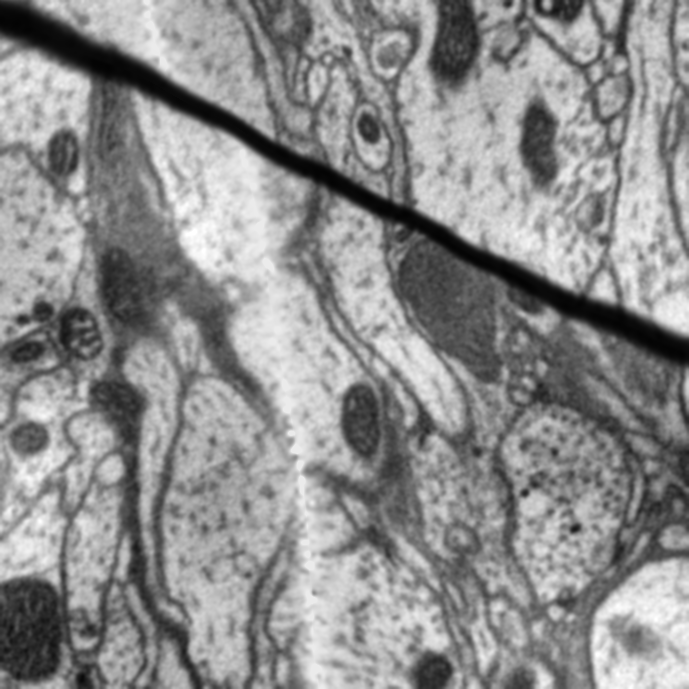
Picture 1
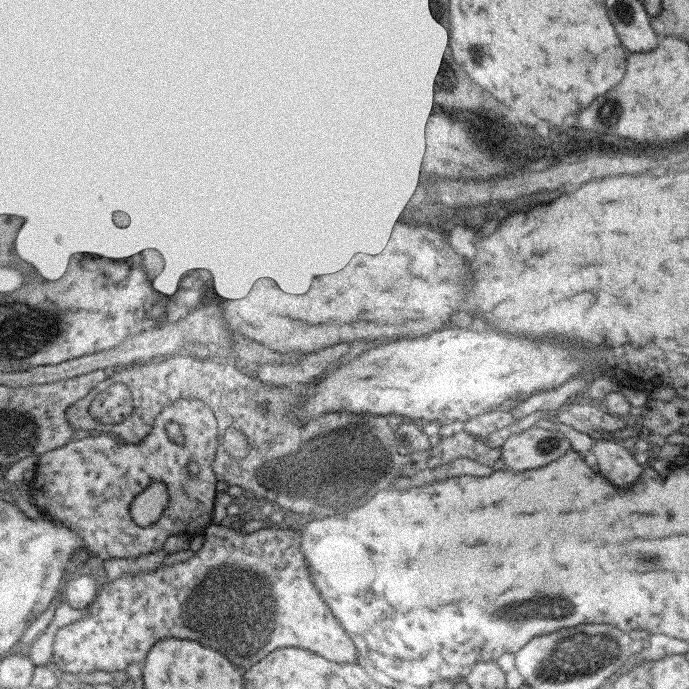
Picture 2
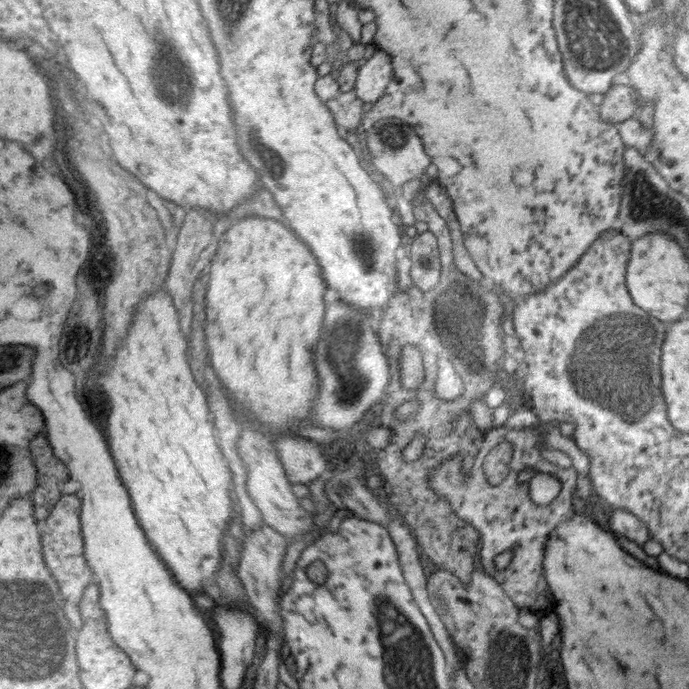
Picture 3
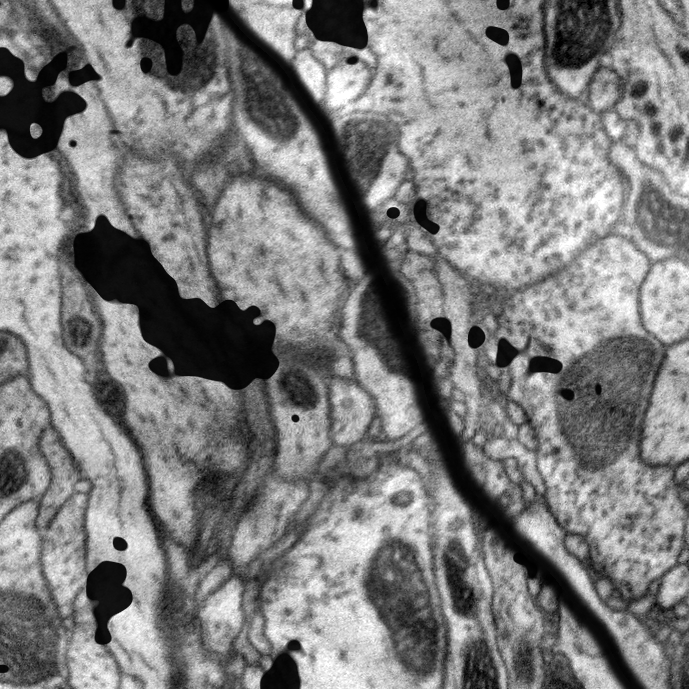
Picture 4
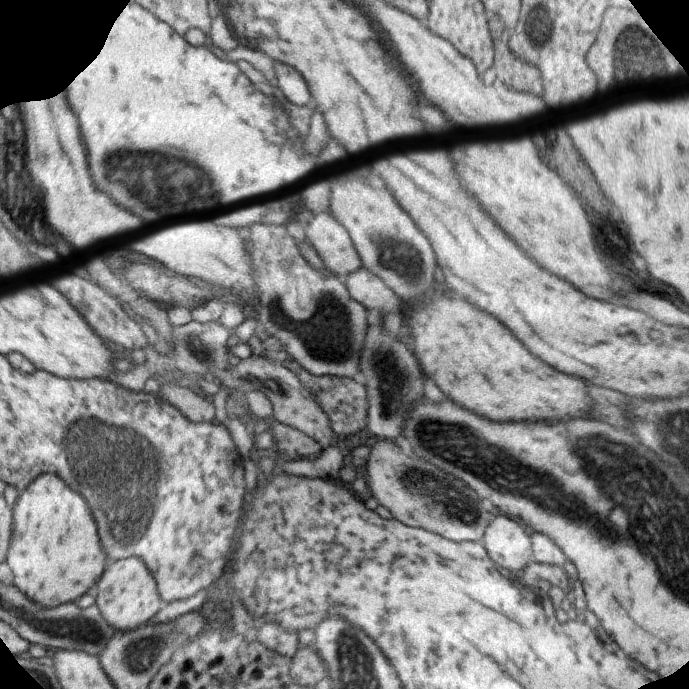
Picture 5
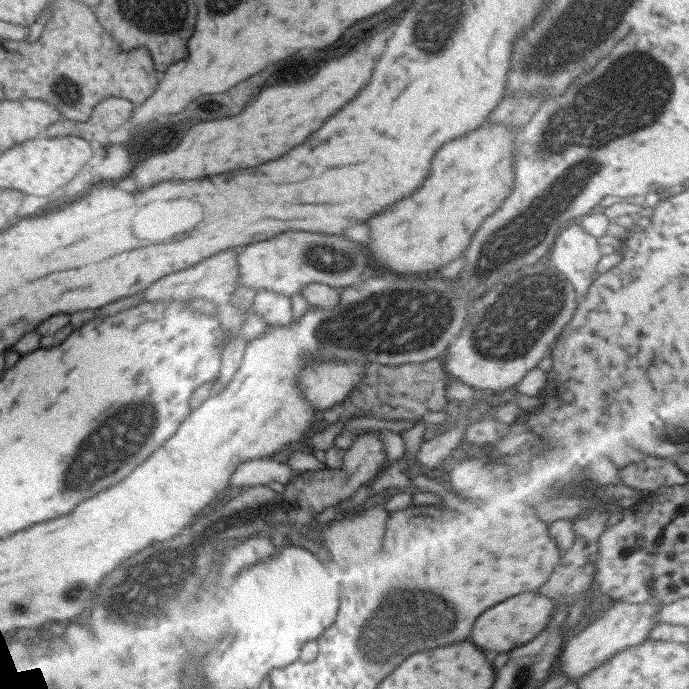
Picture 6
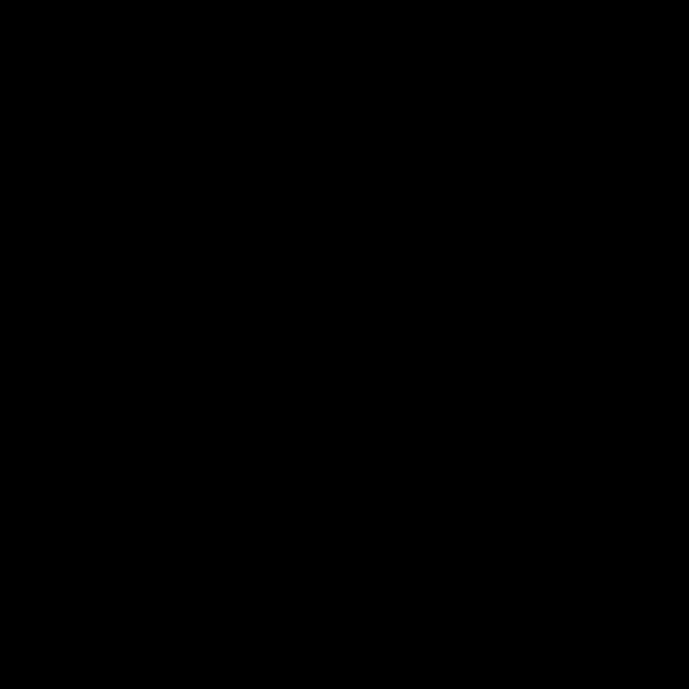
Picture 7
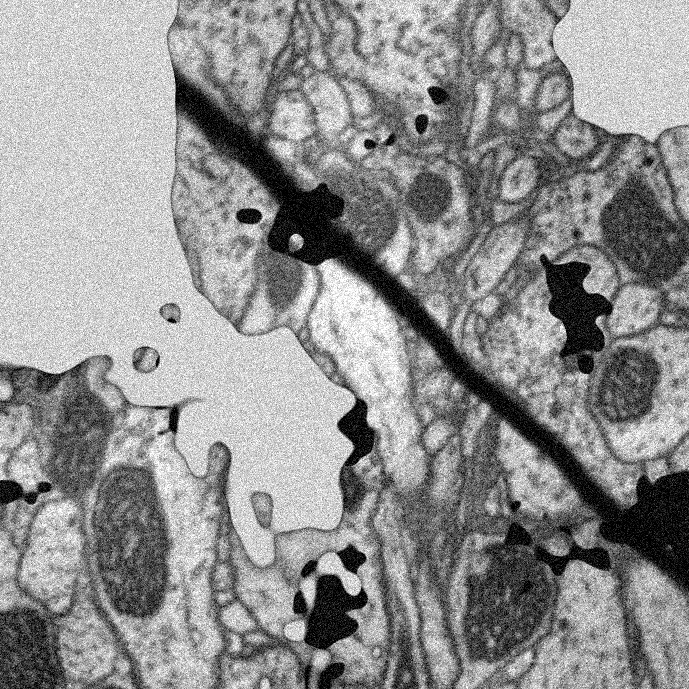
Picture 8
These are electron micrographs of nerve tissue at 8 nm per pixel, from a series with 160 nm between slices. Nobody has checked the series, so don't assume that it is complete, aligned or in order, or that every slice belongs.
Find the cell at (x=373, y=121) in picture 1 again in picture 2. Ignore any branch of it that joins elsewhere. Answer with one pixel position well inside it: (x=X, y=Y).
(x=535, y=448)

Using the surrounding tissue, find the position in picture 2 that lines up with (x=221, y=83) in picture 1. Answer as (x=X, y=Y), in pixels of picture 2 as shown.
(x=635, y=312)

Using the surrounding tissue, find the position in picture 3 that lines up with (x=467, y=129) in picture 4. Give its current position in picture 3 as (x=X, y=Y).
(x=479, y=132)

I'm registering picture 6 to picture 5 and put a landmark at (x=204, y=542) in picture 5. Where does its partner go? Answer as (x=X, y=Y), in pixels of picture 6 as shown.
(x=512, y=542)

